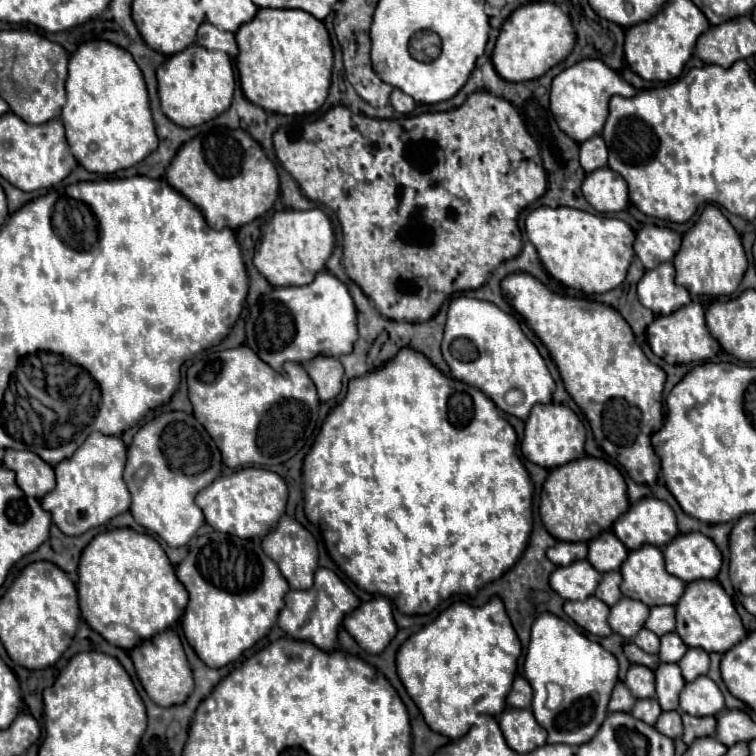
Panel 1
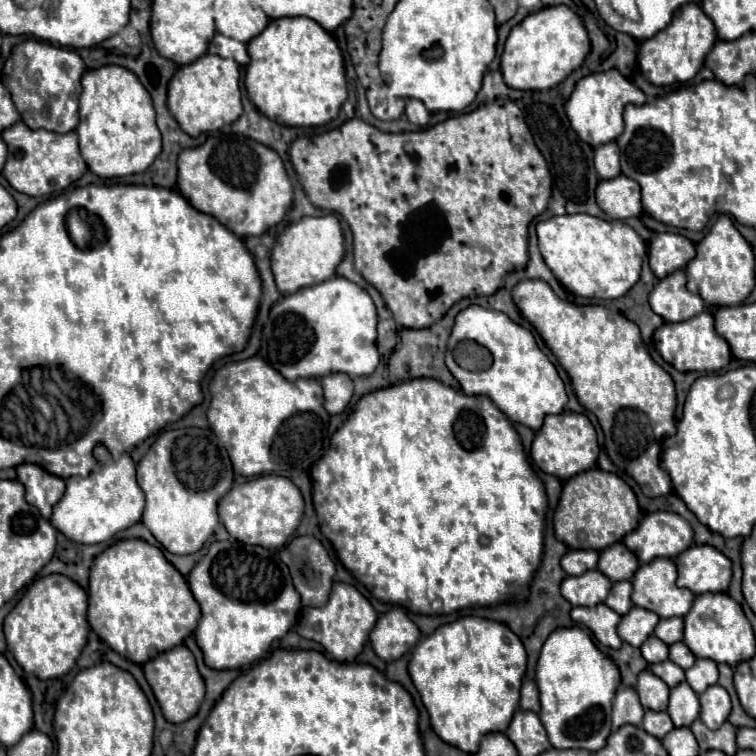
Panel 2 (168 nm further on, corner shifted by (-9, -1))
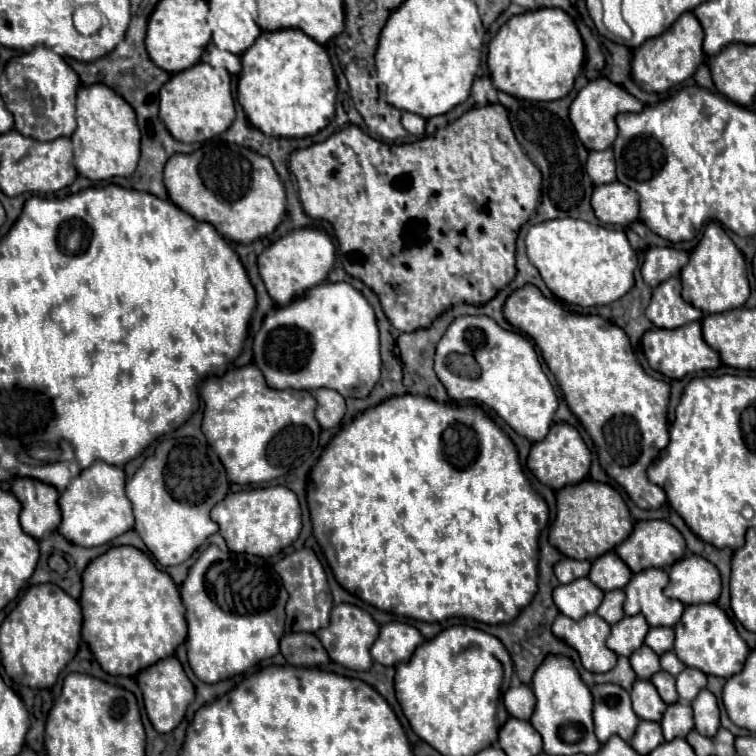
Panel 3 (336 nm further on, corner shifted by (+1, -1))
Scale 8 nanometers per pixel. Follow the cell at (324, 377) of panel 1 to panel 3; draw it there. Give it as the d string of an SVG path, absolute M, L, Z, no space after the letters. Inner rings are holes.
M319 388L313 394L317 400L315 418L321 428L337 426L345 414L345 398L339 392L333 392L331 388Z

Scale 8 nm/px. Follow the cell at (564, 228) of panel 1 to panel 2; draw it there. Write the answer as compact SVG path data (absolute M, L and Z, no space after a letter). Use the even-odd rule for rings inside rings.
M589 214L553 216L537 224L539 250L555 278L573 294L583 298L621 298L641 274L647 244L623 222L607 222Z

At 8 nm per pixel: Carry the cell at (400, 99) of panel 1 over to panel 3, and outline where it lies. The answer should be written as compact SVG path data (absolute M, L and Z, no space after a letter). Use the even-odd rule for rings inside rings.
M403 112L401 124L403 124L403 128L407 132L411 132L415 136L423 136L423 132L425 132L425 118L421 118L421 116L413 114L413 112Z

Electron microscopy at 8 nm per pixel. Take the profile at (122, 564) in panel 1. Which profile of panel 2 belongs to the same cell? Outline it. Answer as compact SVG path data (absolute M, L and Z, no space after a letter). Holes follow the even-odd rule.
M121 540L115 546L109 546L93 560L91 582L89 582L91 630L129 662L145 664L157 654L183 644L183 640L189 634L193 634L197 620L199 620L199 604L191 596L185 578L177 572L173 564L167 562L167 558L157 546L151 546L145 540Z

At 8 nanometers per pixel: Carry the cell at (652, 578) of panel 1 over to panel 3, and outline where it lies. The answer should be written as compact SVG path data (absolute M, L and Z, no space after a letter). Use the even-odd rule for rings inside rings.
M647 568L645 572L633 574L629 584L623 588L627 598L623 610L627 616L643 614L649 626L675 626L683 614L685 604L663 596L663 588L669 576L661 568Z

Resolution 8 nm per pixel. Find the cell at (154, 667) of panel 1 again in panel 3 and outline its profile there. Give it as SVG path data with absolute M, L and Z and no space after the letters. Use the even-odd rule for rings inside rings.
M167 656L165 660L159 660L157 664L141 670L135 676L141 692L143 692L143 702L145 702L145 712L157 732L171 732L185 716L187 706L195 698L195 688L191 680L187 678L181 662L175 656Z

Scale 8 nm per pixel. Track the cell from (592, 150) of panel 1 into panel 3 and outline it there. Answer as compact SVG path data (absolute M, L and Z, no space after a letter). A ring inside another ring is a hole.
M601 150L591 152L587 160L587 174L593 180L593 184L609 184L615 180L615 160L613 150Z

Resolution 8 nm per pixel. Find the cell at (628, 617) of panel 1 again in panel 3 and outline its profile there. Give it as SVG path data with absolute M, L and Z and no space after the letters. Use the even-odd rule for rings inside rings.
M625 616L613 624L607 646L619 656L631 656L631 652L643 644L647 630L649 624L643 616Z

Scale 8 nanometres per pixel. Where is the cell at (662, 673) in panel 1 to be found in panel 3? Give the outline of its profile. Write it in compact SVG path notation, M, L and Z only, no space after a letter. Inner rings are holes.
M673 702L667 706L661 728L665 734L665 740L673 740L677 736L685 738L693 730L693 710L685 702Z

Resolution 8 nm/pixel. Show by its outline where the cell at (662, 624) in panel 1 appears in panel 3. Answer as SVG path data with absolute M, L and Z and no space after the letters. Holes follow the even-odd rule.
M657 626L657 628L651 628L649 630L649 636L645 636L645 644L649 648L653 648L659 656L673 650L673 628L669 626Z

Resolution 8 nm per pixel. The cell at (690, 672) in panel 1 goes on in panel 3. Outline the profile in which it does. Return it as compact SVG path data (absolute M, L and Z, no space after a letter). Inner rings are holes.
M685 668L681 674L675 676L675 682L679 700L691 702L697 696L697 692L707 686L707 676L697 668Z

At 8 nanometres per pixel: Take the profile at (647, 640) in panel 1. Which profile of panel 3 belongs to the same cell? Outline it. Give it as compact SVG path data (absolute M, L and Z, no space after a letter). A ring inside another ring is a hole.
M645 644L641 648L637 648L637 652L633 652L633 656L629 656L629 660L631 660L631 666L633 666L637 678L643 678L643 680L649 680L655 672L661 670L659 656Z

